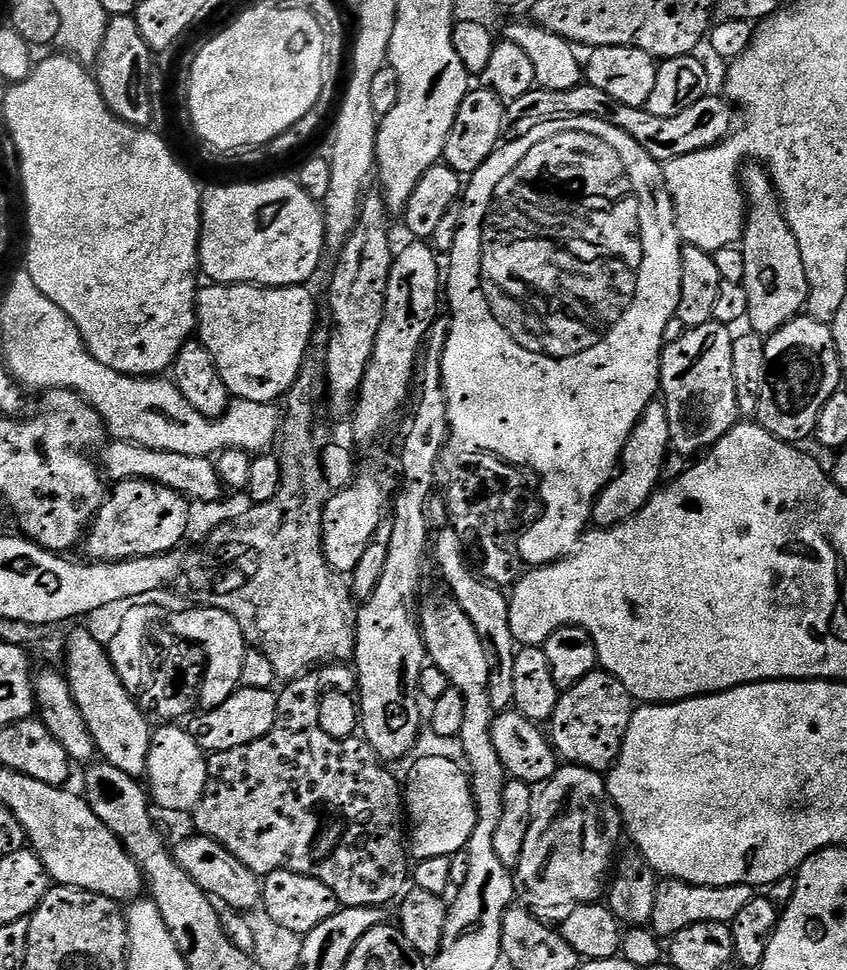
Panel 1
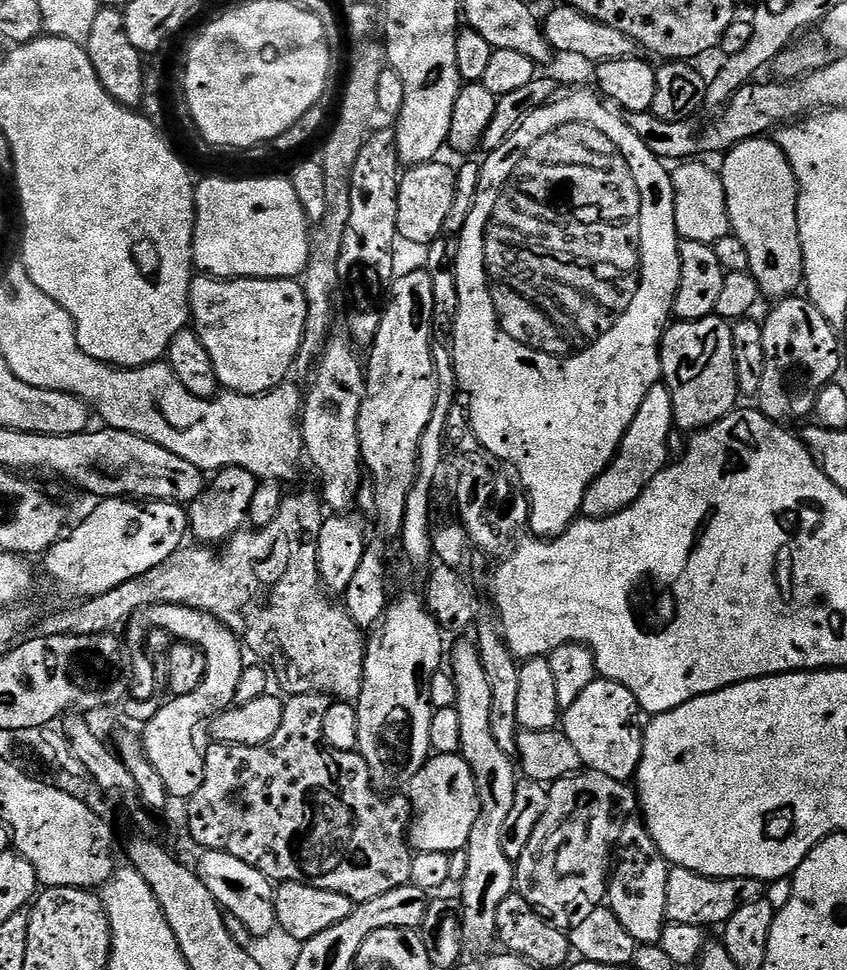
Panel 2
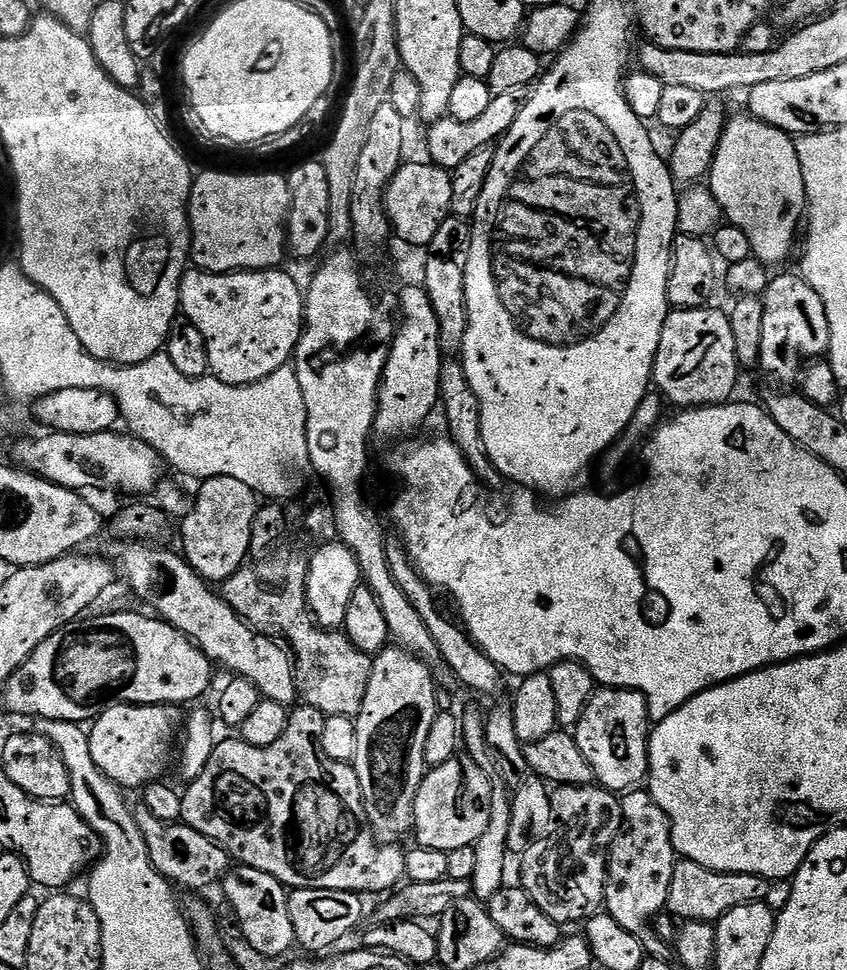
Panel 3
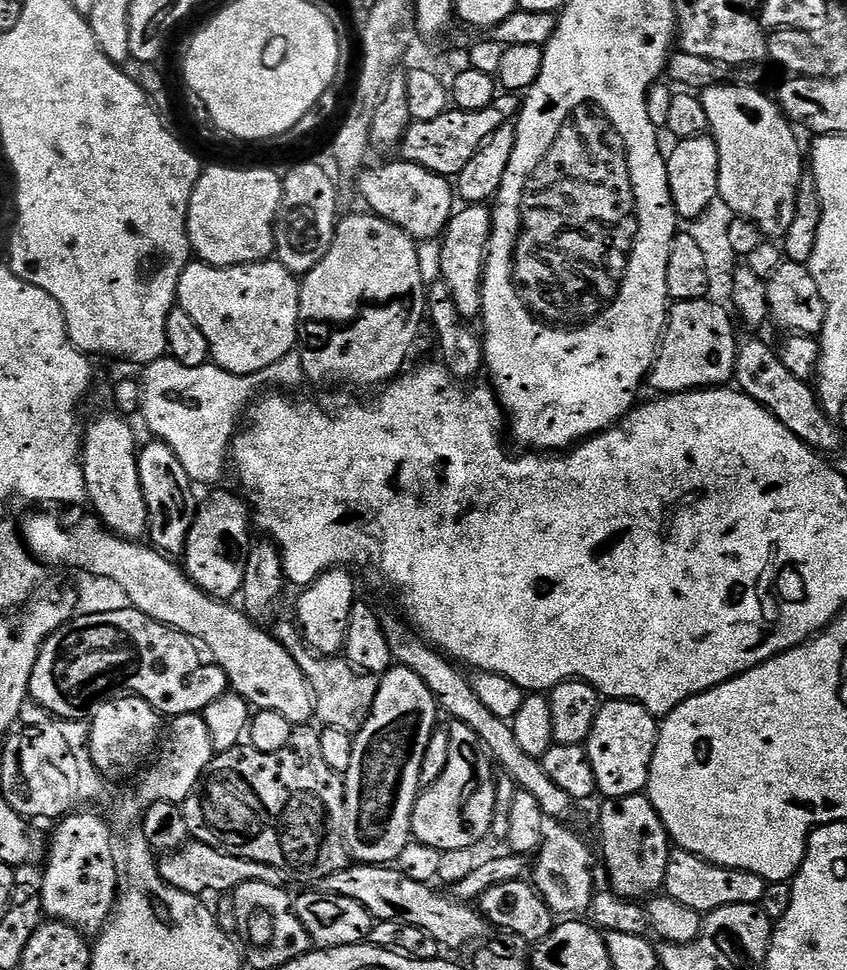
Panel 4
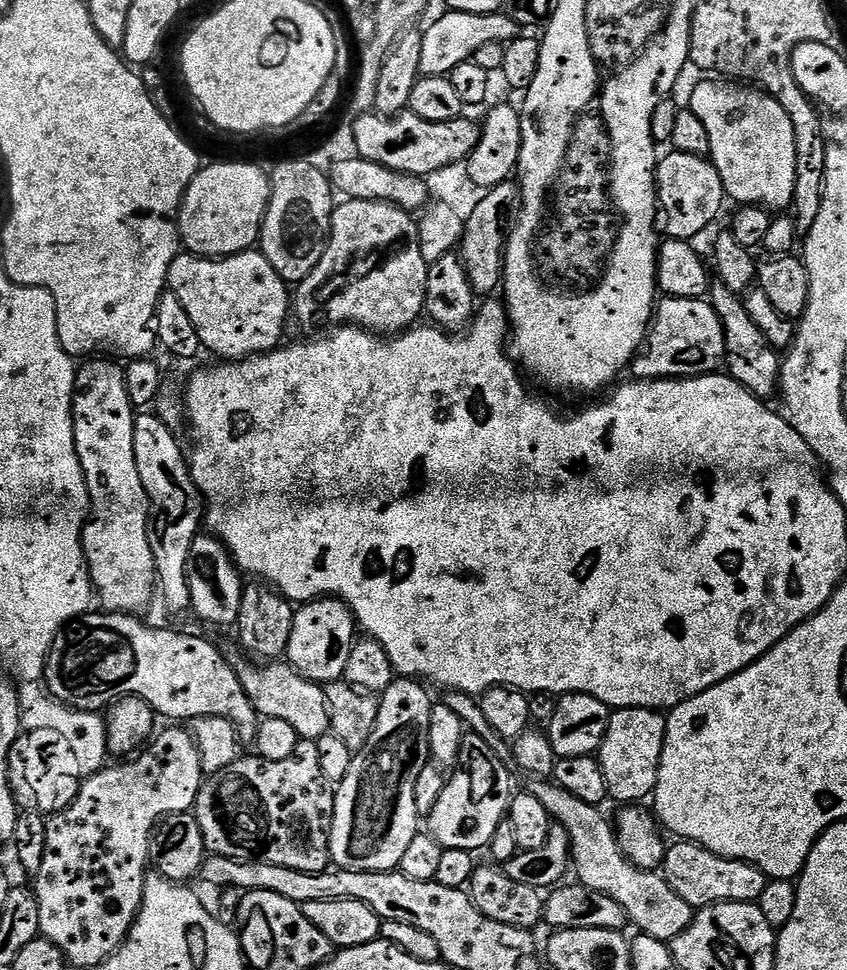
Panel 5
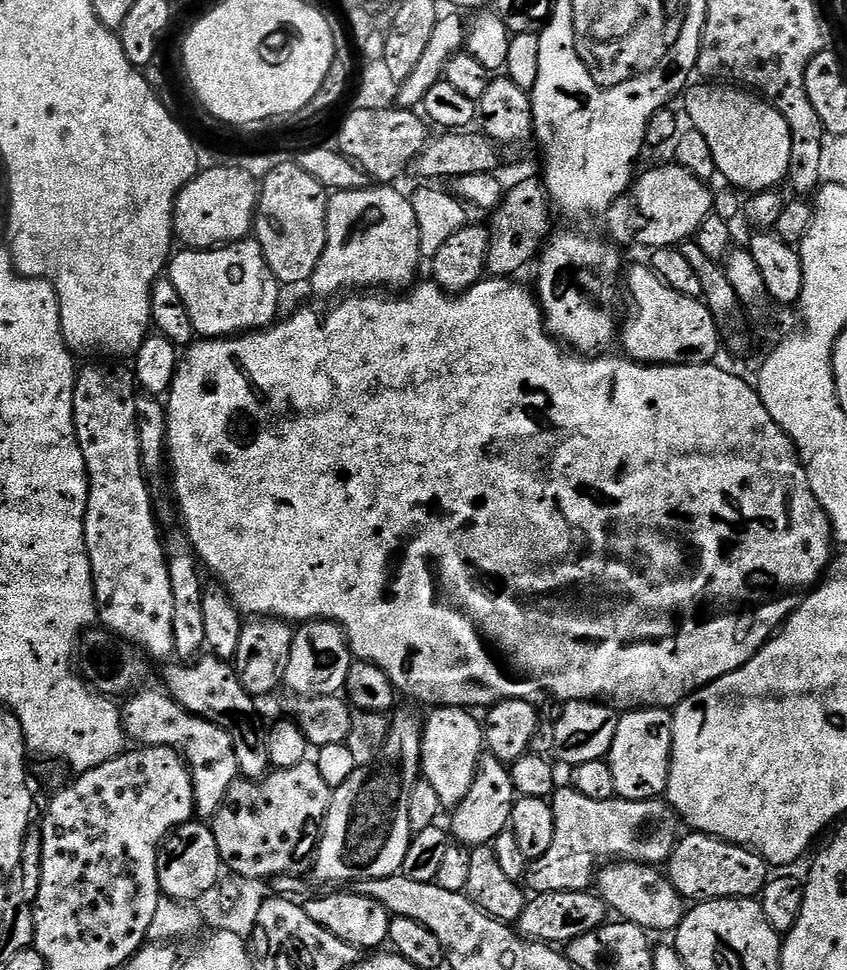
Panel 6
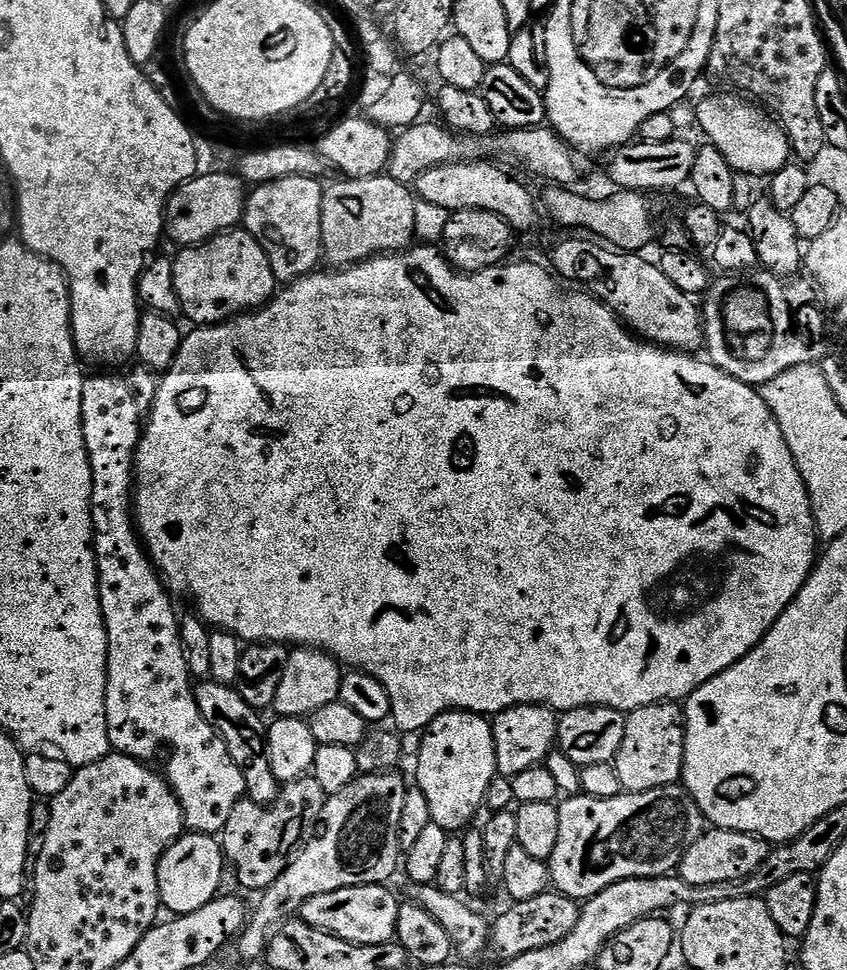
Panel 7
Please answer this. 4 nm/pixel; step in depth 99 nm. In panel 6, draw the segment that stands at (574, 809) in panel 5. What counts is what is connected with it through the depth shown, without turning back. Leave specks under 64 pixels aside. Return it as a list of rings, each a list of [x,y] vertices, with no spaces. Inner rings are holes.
[[[609,862],[599,869],[594,884],[609,909],[615,915],[616,912],[620,915],[617,917],[623,918],[629,924],[636,924],[649,934],[675,933],[676,927],[684,921],[686,901],[678,894],[678,890],[674,890],[667,875],[659,867],[650,864]]]

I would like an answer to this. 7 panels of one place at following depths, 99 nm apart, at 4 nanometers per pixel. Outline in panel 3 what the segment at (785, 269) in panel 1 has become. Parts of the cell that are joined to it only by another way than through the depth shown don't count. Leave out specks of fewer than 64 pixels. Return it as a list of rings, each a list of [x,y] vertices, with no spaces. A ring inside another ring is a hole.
[[[751,114],[736,116],[724,126],[724,136],[720,139],[720,148],[712,163],[712,170],[707,177],[707,187],[714,194],[721,213],[727,223],[746,230],[750,238],[752,254],[763,264],[780,264],[792,252],[792,243],[796,240],[796,231],[801,231],[802,221],[806,216],[806,186],[802,178],[802,162],[798,160],[796,140],[788,133],[756,119]]]

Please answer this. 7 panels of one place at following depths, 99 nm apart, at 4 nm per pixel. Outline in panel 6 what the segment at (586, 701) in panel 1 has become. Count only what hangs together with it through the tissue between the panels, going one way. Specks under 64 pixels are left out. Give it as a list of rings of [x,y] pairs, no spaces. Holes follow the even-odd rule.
[[[637,708],[620,716],[614,742],[607,754],[614,773],[614,790],[622,800],[655,800],[668,790],[672,761],[672,714],[666,708]]]

